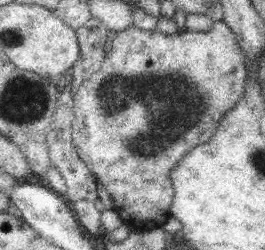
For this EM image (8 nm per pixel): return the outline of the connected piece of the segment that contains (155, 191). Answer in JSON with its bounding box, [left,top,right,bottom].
[72,21,247,233]

